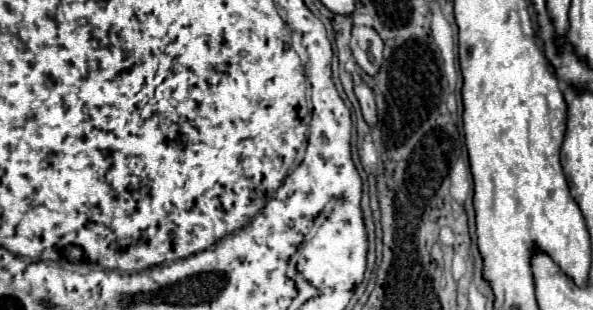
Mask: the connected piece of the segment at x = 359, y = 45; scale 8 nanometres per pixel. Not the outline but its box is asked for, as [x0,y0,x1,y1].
[350,26,384,76]

